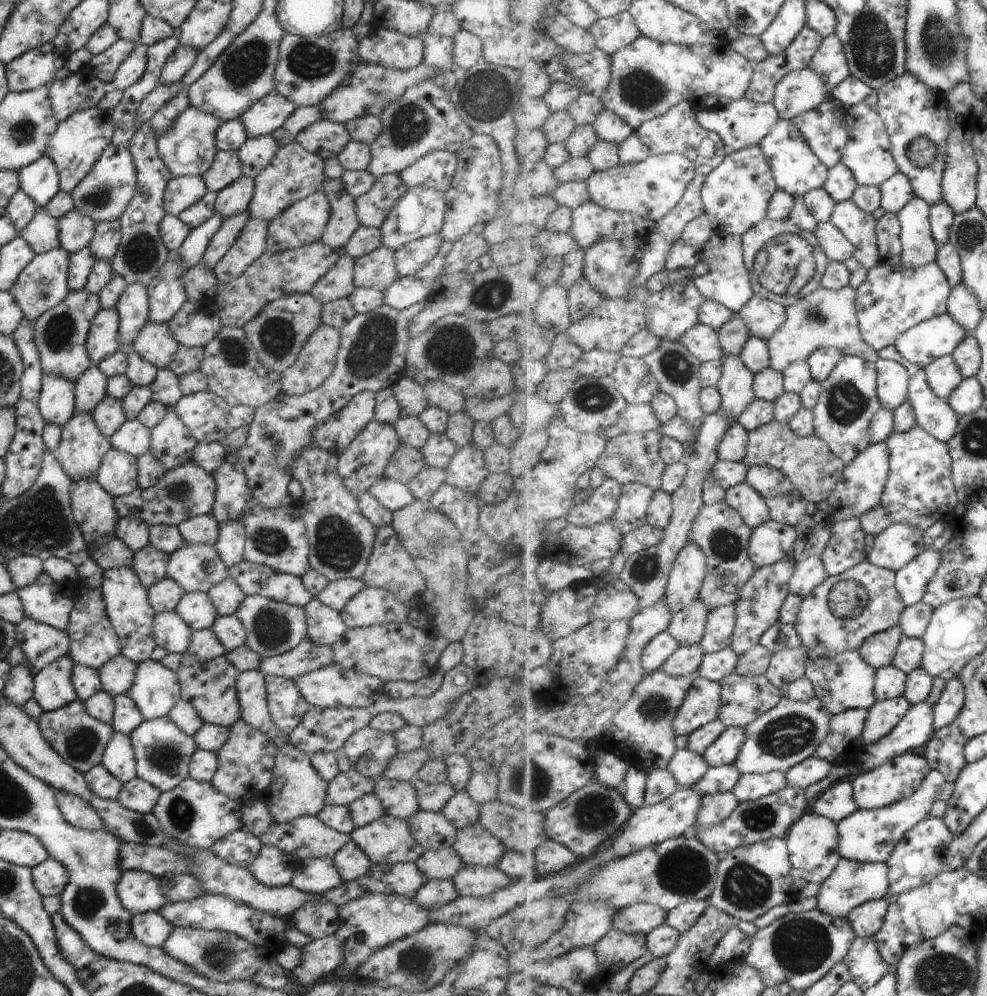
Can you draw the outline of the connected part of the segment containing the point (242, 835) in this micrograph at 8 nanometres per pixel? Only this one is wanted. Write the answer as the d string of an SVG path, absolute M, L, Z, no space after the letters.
M241 829L230 832L222 840L218 840L210 852L226 860L228 864L247 868L258 858L262 846L259 838Z

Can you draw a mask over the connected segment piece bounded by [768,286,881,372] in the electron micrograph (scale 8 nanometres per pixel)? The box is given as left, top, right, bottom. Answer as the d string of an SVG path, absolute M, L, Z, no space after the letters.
M852 286L841 290L821 287L809 296L796 300L793 306L787 308L787 322L768 340L771 350L771 366L778 371L784 371L796 362L809 361L821 347L835 347L845 355L857 355L865 360L878 363L881 360L876 351L863 338L857 309L858 292Z

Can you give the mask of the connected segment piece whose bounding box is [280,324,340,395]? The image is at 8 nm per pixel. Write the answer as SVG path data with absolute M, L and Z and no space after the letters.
M320 325L308 338L292 368L280 375L281 392L304 395L319 388L332 376L340 346L340 332Z

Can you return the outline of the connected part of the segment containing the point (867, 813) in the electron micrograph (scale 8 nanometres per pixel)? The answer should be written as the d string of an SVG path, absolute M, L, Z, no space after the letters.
M932 770L915 796L882 809L860 809L839 823L840 854L843 858L874 863L888 863L908 832L931 817L938 796L948 782L942 772Z

